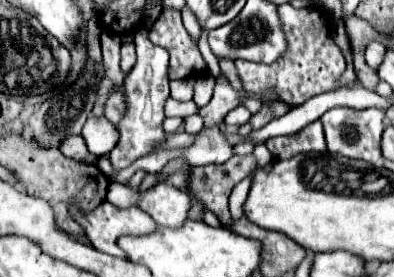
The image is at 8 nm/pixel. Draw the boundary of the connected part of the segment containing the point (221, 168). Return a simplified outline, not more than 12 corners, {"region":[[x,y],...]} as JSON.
{"region":[[254,154],[192,168],[188,190],[232,230],[228,196]]}

